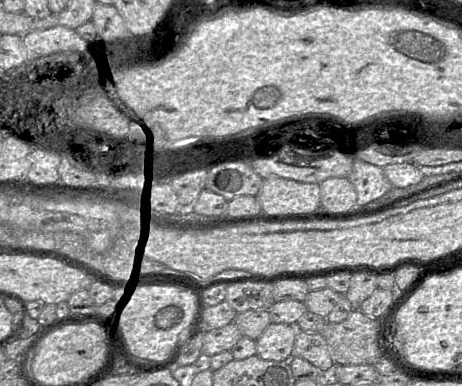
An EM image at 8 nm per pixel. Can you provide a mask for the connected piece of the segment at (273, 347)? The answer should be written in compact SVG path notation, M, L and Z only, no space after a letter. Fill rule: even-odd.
M270 323L256 340L256 354L264 360L289 361L297 335L297 327Z

